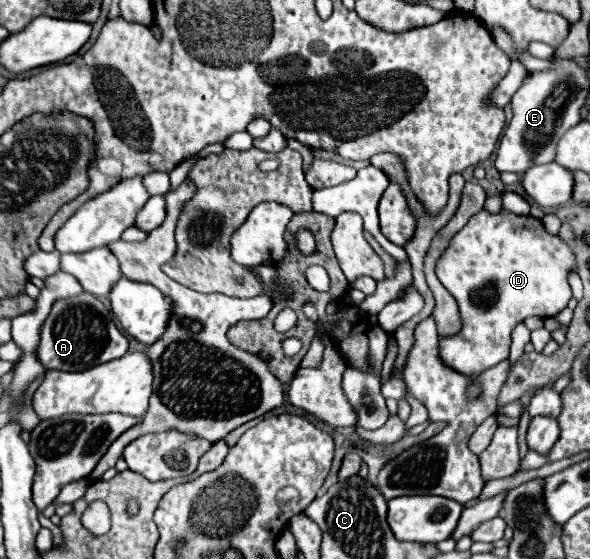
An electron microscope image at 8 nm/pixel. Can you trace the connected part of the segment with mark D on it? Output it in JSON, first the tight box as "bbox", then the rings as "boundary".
{"bbox":[438,210,574,378],"boundary":[[[480,210],[452,238],[450,246],[438,260],[438,278],[442,280],[446,290],[450,290],[452,296],[456,298],[462,318],[462,330],[458,334],[439,337],[439,356],[444,360],[444,364],[470,378],[482,374],[484,370],[508,358],[510,334],[518,322],[522,322],[528,316],[542,316],[542,318],[554,316],[568,304],[568,300],[572,298],[568,272],[572,268],[574,268],[572,250],[558,236],[550,236],[540,220],[532,216],[518,216],[504,210],[498,214]]]}

